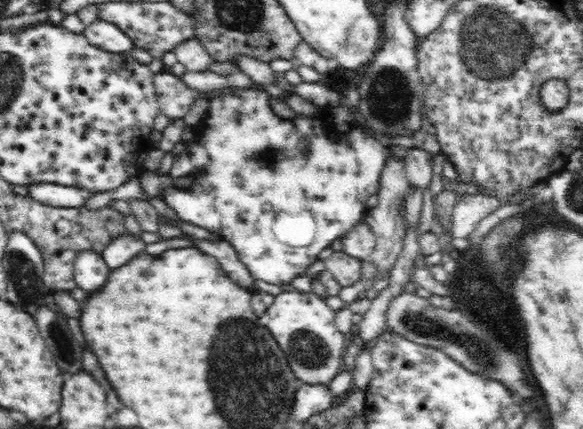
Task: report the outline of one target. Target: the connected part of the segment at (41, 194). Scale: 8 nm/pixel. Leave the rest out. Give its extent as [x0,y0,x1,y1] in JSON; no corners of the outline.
[27,183,94,207]

